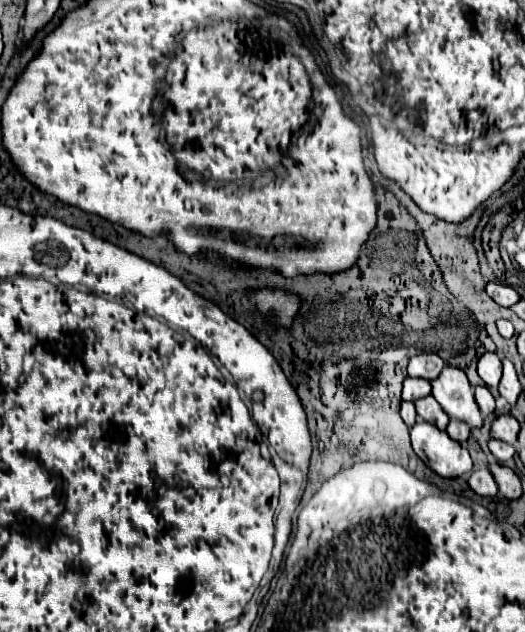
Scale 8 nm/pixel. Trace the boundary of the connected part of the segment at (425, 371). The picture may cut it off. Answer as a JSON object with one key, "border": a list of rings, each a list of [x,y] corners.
{"border":[[[419,354],[409,360],[409,376],[411,378],[427,378],[435,380],[443,370],[445,362],[437,354]]]}

